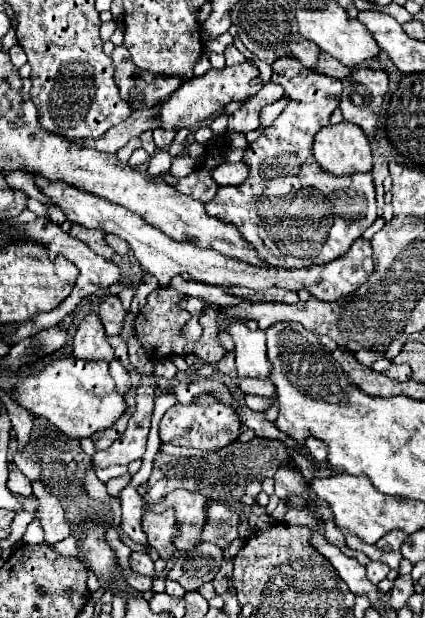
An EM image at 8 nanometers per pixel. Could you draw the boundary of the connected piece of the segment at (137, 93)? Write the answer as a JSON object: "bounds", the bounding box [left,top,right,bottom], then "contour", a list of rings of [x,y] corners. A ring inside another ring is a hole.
{"bounds":[111,46,183,110],"contour":[[[115,46],[111,58],[115,66],[115,84],[121,98],[127,100],[133,110],[153,108],[183,84],[181,76],[163,76],[137,68],[125,46]]]}

